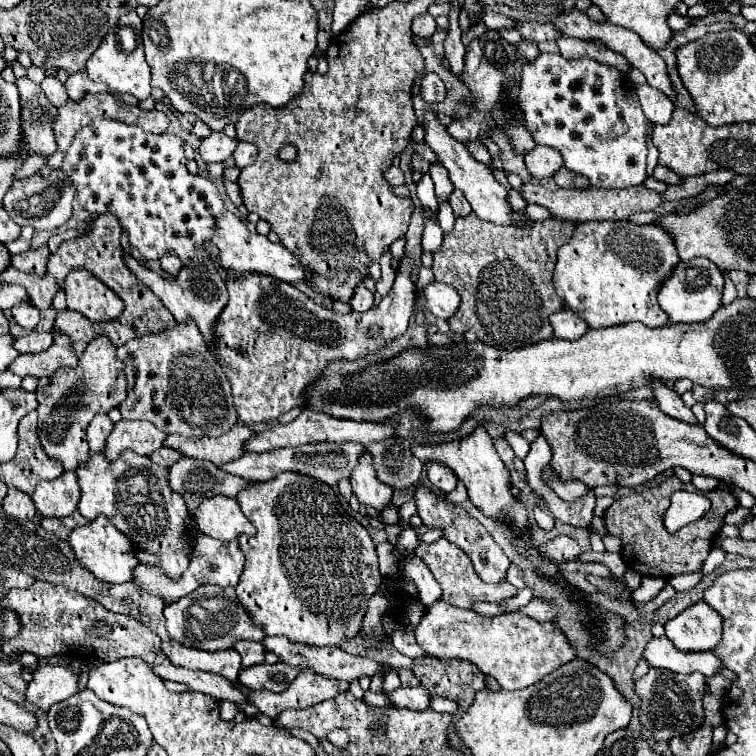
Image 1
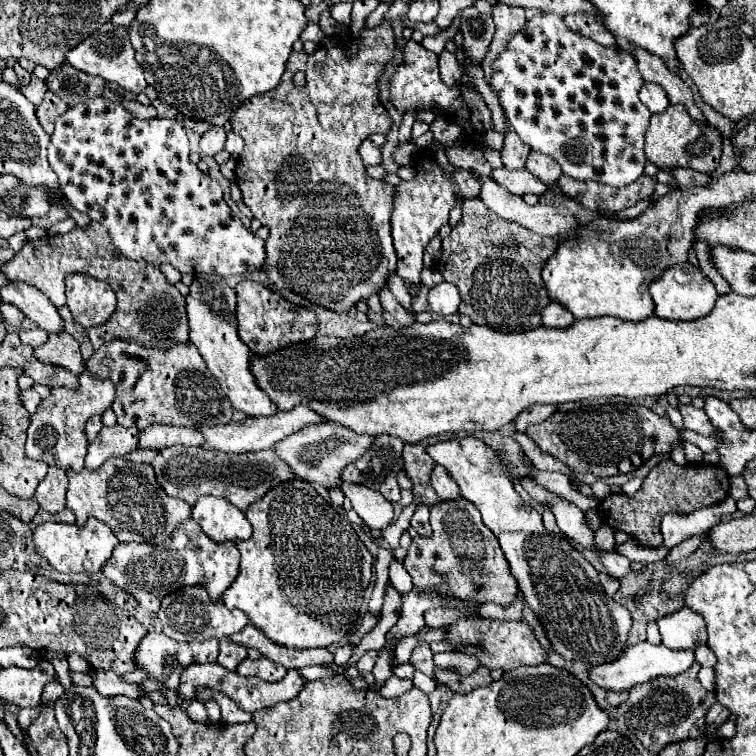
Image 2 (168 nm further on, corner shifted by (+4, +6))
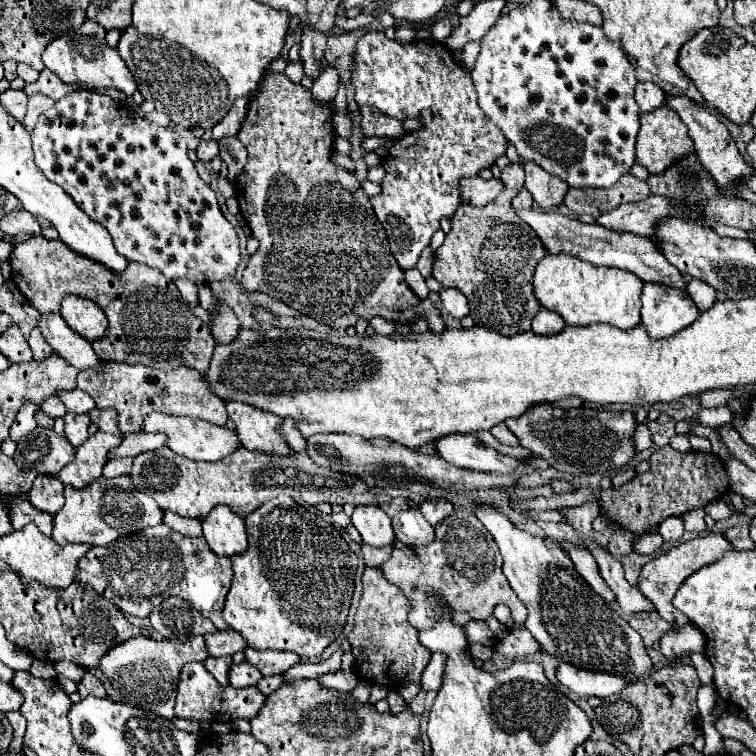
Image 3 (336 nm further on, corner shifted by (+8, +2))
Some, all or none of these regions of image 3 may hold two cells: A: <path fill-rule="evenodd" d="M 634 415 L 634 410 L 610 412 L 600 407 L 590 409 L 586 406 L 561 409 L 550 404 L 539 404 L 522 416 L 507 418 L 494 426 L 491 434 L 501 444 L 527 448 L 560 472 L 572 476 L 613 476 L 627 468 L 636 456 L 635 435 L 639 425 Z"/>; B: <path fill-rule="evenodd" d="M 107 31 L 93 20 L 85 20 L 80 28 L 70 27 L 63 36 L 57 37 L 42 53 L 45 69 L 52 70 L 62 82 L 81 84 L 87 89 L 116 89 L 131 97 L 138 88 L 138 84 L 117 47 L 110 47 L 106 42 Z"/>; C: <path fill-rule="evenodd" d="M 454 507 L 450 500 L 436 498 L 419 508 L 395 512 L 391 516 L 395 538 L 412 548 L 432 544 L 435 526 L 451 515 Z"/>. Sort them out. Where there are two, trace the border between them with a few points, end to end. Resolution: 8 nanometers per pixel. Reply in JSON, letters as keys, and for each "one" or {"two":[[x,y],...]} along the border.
{"A":{"two":[[505,422],[505,425],[516,436],[520,444]]},"B":"one","C":{"two":[[419,508],[424,518],[434,527]]}}

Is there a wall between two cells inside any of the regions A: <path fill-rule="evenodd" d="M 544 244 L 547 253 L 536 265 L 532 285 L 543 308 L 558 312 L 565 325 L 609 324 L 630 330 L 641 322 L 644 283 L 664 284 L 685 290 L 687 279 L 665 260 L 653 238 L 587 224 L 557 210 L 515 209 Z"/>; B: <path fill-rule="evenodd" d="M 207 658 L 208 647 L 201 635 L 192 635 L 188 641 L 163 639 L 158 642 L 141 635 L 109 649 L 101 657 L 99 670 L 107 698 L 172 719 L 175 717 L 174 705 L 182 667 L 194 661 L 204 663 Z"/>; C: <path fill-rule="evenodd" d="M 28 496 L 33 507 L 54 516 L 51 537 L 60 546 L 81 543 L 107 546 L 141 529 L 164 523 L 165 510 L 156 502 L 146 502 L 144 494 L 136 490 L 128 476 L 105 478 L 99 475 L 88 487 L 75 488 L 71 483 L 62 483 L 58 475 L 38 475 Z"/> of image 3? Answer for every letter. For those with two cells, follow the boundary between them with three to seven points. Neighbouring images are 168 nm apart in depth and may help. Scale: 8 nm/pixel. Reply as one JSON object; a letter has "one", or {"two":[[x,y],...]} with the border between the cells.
{"A":{"two":[[547,253],[563,253],[579,257],[596,265],[618,267],[631,271],[644,282]]},"B":"one","C":{"two":[[65,483],[62,490],[64,503],[53,515]]}}

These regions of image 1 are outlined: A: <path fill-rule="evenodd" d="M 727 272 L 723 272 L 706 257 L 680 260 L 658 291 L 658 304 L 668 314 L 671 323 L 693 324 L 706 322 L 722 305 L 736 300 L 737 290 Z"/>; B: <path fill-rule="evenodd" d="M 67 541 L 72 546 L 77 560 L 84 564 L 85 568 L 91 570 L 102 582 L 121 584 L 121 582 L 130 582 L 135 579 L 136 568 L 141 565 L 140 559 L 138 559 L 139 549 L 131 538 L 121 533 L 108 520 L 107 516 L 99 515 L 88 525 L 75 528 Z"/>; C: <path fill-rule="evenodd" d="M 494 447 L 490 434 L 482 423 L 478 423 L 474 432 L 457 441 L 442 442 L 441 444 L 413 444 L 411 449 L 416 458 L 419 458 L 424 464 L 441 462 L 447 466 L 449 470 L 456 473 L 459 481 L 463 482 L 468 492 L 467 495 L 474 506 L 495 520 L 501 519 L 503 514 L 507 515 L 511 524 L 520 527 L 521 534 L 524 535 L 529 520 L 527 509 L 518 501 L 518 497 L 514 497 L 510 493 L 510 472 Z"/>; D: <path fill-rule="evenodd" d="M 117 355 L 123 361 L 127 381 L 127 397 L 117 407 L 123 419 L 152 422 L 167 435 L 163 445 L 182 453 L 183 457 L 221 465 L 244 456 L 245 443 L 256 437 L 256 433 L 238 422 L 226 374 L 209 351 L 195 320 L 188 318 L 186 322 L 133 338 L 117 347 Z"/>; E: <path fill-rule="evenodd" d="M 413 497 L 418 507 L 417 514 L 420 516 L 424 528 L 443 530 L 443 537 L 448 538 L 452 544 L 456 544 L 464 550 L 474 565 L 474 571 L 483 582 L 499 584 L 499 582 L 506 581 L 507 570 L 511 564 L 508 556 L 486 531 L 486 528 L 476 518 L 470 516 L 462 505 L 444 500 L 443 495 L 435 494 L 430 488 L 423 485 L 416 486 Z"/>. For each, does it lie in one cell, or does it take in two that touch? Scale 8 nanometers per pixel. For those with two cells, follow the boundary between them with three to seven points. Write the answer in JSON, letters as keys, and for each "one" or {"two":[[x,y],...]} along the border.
{"A":{"two":[[722,271],[721,273],[724,278],[721,295],[722,304]]},"B":"one","C":"one","D":{"two":[[238,422],[214,437],[186,436],[180,433],[167,435]]},"E":"one"}

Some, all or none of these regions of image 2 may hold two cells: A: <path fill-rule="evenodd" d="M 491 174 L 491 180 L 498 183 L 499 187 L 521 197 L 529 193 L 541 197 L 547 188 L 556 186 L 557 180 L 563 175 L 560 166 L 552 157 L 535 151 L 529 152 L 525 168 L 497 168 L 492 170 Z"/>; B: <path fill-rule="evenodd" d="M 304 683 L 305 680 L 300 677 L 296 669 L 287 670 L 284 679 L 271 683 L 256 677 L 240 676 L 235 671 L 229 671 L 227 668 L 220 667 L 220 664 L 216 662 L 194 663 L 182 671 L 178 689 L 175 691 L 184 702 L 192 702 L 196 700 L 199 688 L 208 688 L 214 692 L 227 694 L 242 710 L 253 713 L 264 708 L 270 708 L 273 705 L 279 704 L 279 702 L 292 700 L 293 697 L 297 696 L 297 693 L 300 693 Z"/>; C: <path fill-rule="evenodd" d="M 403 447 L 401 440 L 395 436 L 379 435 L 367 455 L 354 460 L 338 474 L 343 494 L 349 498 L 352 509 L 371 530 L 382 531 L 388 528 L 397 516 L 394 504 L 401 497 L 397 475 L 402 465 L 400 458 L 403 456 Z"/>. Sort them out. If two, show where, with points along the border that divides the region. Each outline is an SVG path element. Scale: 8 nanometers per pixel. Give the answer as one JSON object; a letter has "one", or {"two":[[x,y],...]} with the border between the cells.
{"A":{"two":[[525,166],[536,178],[547,187]]},"B":"one","C":{"two":[[341,484],[349,482],[370,487],[393,504]]}}

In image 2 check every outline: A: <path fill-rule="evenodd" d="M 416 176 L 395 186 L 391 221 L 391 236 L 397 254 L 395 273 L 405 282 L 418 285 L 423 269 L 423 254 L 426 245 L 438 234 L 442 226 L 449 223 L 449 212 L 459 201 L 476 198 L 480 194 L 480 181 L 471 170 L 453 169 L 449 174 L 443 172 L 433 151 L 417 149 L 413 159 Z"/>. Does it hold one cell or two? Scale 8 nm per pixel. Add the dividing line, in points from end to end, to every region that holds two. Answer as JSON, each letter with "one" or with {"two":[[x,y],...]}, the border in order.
{"A":"one"}

